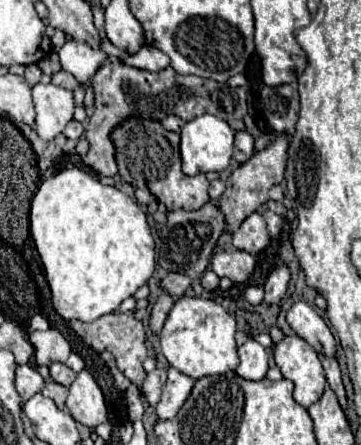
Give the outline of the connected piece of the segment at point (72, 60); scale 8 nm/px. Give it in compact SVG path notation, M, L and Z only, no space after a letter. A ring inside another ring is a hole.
M66 41L64 47L58 51L62 69L72 73L86 89L90 89L90 79L94 77L96 69L107 59L103 51L94 51L86 43L76 43L76 41Z

